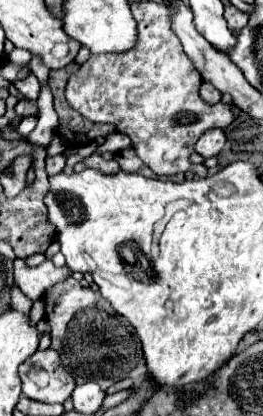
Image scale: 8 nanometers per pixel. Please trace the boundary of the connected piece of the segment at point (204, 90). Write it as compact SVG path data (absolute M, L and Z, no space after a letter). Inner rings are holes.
M208 82L202 84L202 88L200 88L200 96L202 96L202 100L208 102L208 104L216 104L216 102L222 100L222 94L220 94L212 84L208 84Z

